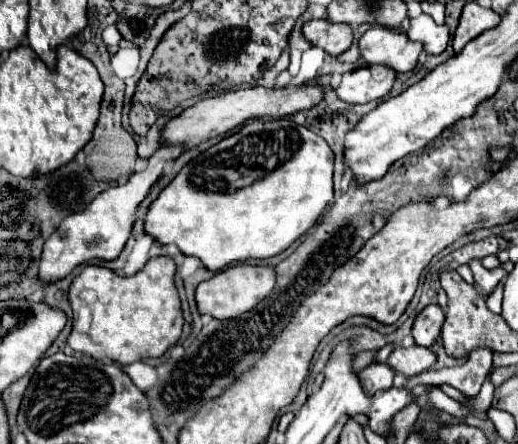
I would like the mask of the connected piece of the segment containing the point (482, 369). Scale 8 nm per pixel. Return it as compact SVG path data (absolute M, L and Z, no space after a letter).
M477 347L469 353L469 359L463 365L449 367L449 369L429 369L421 375L408 378L407 387L412 391L421 385L451 385L459 389L467 397L475 397L491 369L491 349Z

